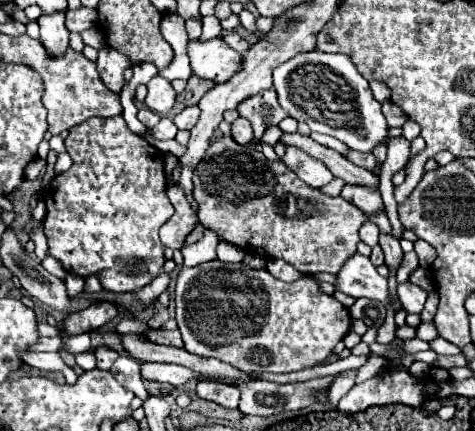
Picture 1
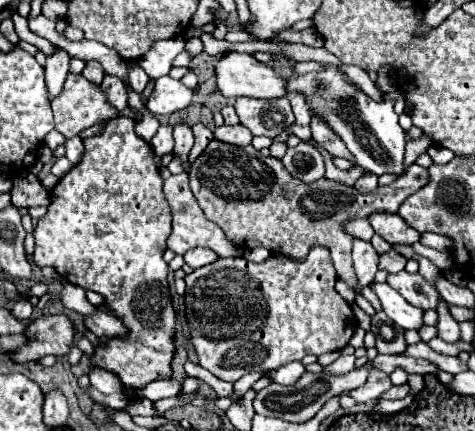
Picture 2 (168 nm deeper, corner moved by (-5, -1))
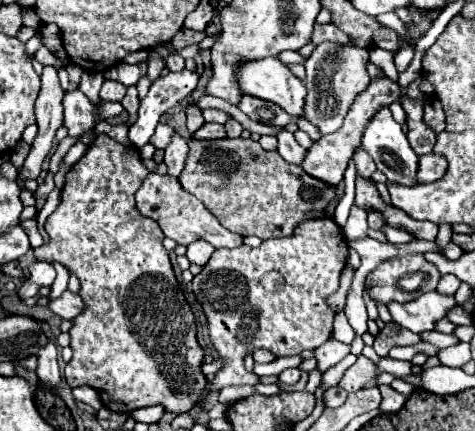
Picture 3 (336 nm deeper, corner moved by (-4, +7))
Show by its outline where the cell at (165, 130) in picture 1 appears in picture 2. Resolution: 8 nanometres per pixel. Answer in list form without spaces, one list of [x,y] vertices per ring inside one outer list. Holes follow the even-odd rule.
[[[162,124],[156,132],[156,136],[150,140],[150,146],[154,150],[156,156],[164,156],[168,152],[174,150],[174,140],[172,140],[172,126],[170,124]]]

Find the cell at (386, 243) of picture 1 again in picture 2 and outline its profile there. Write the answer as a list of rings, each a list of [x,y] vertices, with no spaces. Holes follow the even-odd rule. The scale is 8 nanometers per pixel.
[[[372,214],[368,220],[376,230],[376,234],[382,236],[392,246],[394,244],[412,245],[420,238],[420,234],[414,228],[410,228],[398,214]]]

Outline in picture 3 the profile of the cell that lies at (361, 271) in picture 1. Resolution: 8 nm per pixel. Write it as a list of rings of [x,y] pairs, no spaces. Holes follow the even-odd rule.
[[[435,290],[407,304],[391,302],[389,312],[401,328],[407,328],[411,332],[427,332],[427,330],[435,330],[437,320],[447,318],[447,314],[455,306],[457,306],[455,296],[445,296]]]

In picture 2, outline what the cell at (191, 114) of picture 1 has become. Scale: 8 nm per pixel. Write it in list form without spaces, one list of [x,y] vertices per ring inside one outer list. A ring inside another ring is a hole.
[[[176,124],[174,126],[174,152],[172,154],[178,154],[184,158],[184,170],[188,170],[188,164],[186,164],[186,156],[194,144],[194,132],[192,132],[192,126],[190,124]]]

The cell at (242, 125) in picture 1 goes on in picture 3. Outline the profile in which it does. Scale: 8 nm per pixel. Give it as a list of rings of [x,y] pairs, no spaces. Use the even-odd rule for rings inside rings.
[[[203,124],[195,134],[195,140],[213,140],[213,138],[225,138],[225,128],[221,124]]]

